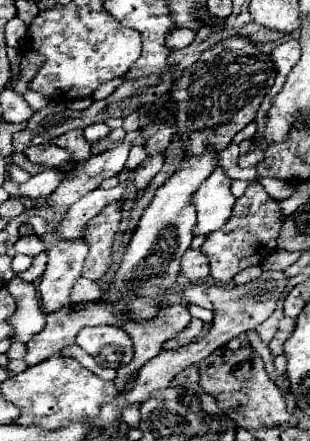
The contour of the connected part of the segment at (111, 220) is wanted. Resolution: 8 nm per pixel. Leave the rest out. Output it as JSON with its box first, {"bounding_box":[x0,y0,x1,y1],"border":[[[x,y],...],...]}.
{"bounding_box":[82,200,120,280],"border":[[[120,200],[110,202],[96,218],[88,224],[84,238],[90,242],[90,252],[84,260],[82,276],[98,280],[110,266],[110,248],[112,238],[118,232],[120,222]]]}

